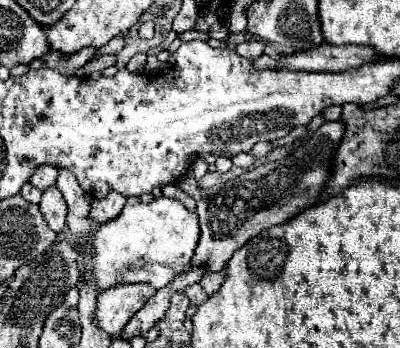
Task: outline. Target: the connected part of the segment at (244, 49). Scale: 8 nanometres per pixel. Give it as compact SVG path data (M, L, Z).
M252 40L240 42L240 44L236 46L236 52L238 52L240 56L248 58L248 60L252 60L252 58L258 58L258 56L262 54L262 50L264 50L264 42L252 42Z

